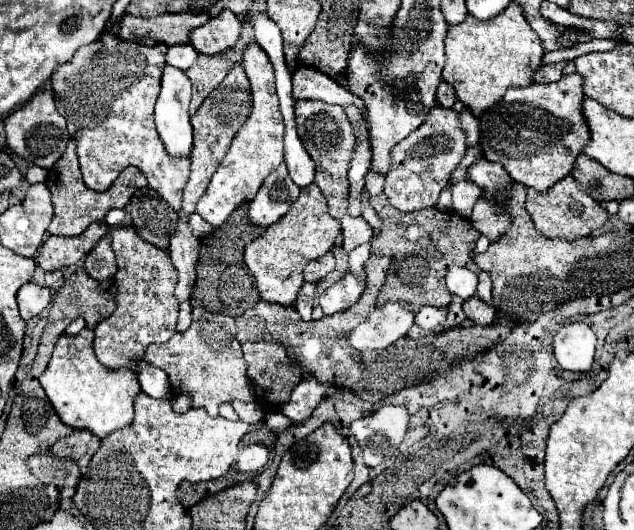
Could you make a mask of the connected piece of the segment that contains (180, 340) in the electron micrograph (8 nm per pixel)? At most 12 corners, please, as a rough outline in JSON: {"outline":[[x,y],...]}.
{"outline":[[192,311],[192,325],[144,359],[172,395],[216,417],[254,401],[236,323]]}

